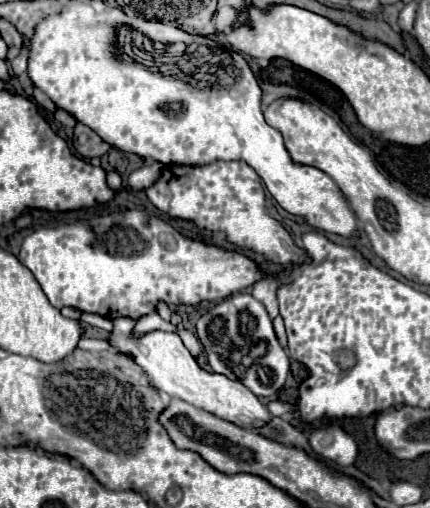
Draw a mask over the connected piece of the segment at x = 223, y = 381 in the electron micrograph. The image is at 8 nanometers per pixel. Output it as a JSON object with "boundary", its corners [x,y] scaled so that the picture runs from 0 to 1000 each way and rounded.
{"boundary":[[[274,624],[265,628],[265,652],[260,652],[260,679],[265,691],[307,695],[312,711],[340,730],[349,750],[363,766],[391,774],[395,781],[423,785],[451,801],[465,801],[474,809],[498,813],[512,825],[526,825],[544,837],[558,837],[567,844],[600,844],[614,833],[633,825],[623,805],[605,793],[605,785],[567,762],[558,750],[540,750],[526,738],[507,738],[498,730],[479,730],[460,719],[451,699],[433,687],[423,667],[409,656],[381,656],[381,652],[353,652],[330,663],[307,663],[307,644],[316,630],[302,624]]]}

